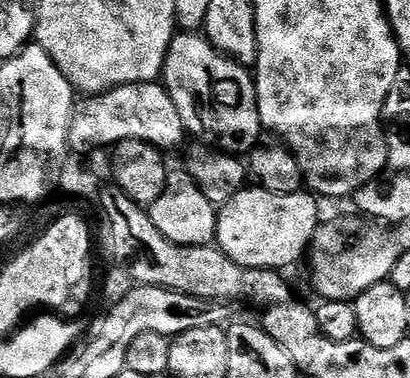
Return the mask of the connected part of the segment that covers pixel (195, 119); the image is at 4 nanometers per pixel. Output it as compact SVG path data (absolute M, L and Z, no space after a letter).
M181 32L174 37L169 46L169 54L165 58L163 85L169 91L171 100L183 120L186 131L197 137L198 143L216 151L224 151L230 156L241 156L241 142L249 142L249 134L258 139L262 137L263 127L259 120L257 92L251 85L251 74L246 67L239 65L233 58L219 54L209 39L197 32Z

